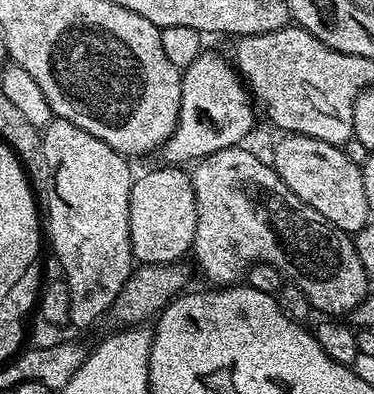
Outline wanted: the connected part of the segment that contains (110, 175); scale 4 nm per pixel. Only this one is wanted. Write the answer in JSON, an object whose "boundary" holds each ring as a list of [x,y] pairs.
{"boundary":[[[66,119],[51,120],[42,131],[42,140],[43,154],[51,173],[49,189],[45,190],[46,200],[43,200],[48,218],[45,220],[47,244],[53,247],[65,271],[63,279],[71,294],[69,324],[89,328],[104,312],[106,315],[112,309],[115,298],[119,298],[119,290],[123,290],[135,270],[130,234],[130,188],[135,174],[131,172],[130,161],[121,153]]]}

